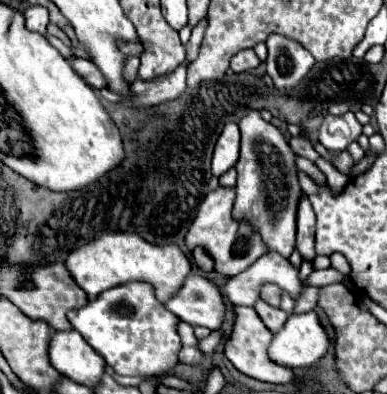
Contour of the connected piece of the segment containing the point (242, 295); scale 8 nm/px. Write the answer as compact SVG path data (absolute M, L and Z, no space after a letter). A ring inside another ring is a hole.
M271 250L253 262L253 266L233 276L223 288L223 294L237 306L253 306L259 300L261 286L267 282L277 282L277 286L289 292L291 298L297 298L303 288L299 270L279 252Z

